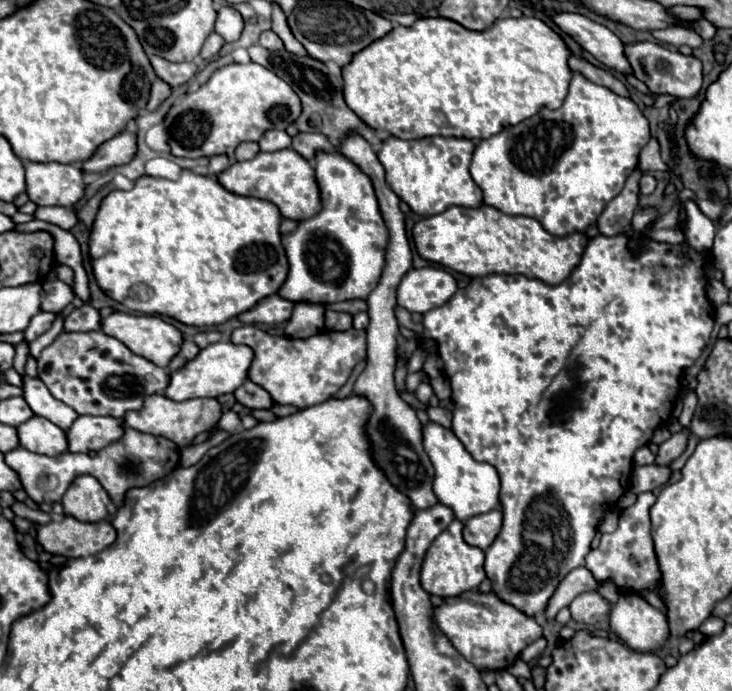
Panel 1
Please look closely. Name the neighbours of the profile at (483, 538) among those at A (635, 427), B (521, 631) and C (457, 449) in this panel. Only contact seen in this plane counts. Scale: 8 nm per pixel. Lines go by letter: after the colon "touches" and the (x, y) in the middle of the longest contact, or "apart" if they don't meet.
A: touches (499, 531)
B: apart
C: touches (481, 513)

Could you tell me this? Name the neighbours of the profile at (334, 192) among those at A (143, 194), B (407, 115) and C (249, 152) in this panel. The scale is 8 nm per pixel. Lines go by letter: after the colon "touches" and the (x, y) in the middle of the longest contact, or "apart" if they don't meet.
A: touches (287, 262)
B: apart
C: apart

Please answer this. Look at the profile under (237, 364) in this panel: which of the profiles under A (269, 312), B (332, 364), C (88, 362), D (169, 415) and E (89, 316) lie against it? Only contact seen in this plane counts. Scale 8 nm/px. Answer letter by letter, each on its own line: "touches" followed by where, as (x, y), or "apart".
A: apart
B: touches (250, 347)
C: touches (168, 384)
D: touches (187, 399)
E: apart

